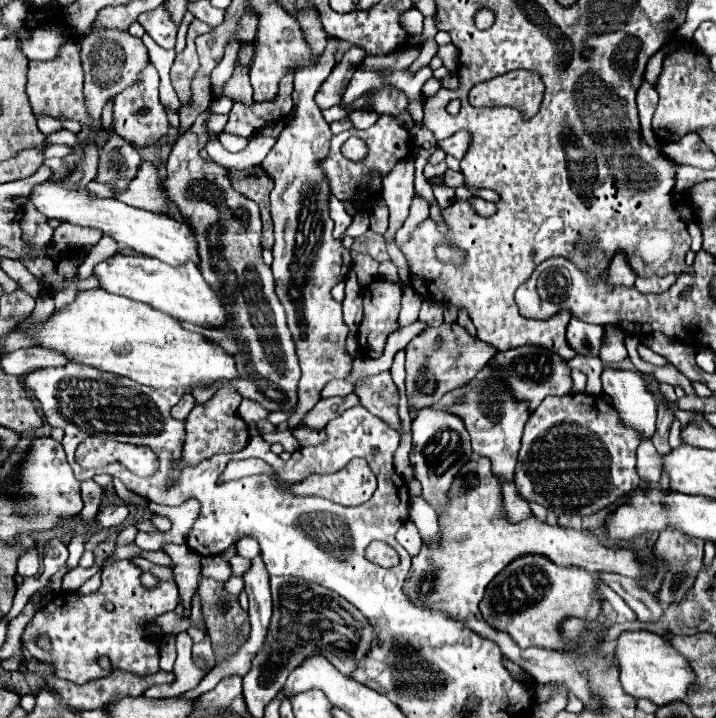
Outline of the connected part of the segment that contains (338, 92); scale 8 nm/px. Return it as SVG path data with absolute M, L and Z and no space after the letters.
M349 48L343 54L343 58L335 64L333 72L329 74L329 78L321 84L321 88L317 92L317 106L321 110L331 108L331 106L335 106L341 100L341 96L343 96L347 84L349 84L349 78L355 72L355 66L363 58L365 58L365 52L361 48Z

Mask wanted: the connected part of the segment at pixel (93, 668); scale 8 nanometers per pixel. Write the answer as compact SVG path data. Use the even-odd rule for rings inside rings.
M115 560L115 564L105 564L101 570L101 586L97 592L87 594L87 596L79 596L77 592L59 592L53 596L53 600L47 604L47 608L43 608L41 612L37 612L31 622L25 626L23 632L23 644L29 650L31 656L35 656L41 662L51 662L55 664L55 674L63 680L71 680L77 684L85 684L87 680L95 680L99 676L105 676L107 672L97 664L97 660L101 656L107 656L113 664L113 668L121 668L121 670L131 670L139 676L143 674L155 674L159 670L159 646L157 642L149 642L145 640L144 627L147 624L154 623L159 614L175 610L177 602L179 602L179 590L173 584L159 584L159 588L145 592L145 588L139 582L139 574L141 570L131 564L129 560ZM105 602L115 604L115 610L105 610ZM41 636L47 636L51 642L51 648L45 650L37 644L37 640Z

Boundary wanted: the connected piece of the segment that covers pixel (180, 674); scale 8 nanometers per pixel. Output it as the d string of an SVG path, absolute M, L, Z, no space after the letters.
M187 632L177 634L177 660L175 660L175 682L171 684L157 684L147 688L149 698L169 698L169 696L179 696L199 684L199 680L205 676L191 660L191 648L193 640Z

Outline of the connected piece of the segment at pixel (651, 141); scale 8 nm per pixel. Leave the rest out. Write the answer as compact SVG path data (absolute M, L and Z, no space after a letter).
M643 80L643 84L637 90L637 108L641 118L641 136L651 148L659 148L659 142L655 140L655 134L651 132L651 118L657 108L657 100L659 100L657 90L647 80Z

